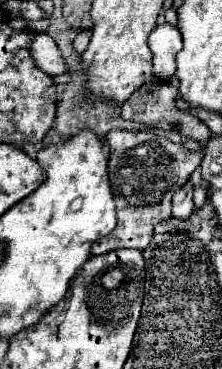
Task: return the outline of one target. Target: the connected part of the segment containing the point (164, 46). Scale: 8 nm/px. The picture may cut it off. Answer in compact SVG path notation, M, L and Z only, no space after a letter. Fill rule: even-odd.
M159 24L149 34L149 48L153 54L153 72L159 78L171 78L177 70L175 56L183 46L181 32L173 24Z

